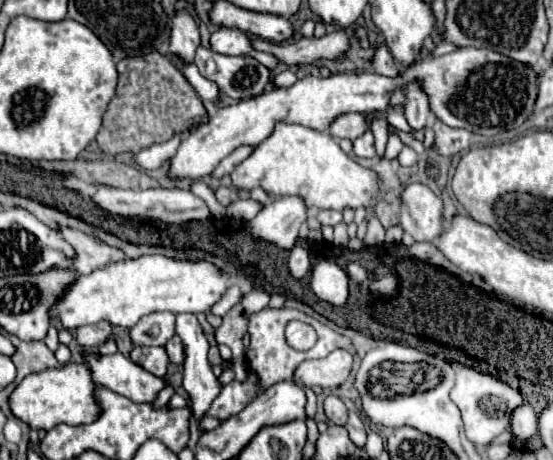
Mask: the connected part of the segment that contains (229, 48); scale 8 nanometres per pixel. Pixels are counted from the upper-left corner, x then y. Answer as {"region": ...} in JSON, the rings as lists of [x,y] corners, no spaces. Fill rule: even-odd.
{"region":[[[219,28],[211,34],[211,50],[219,52],[219,54],[227,54],[227,56],[253,56],[263,64],[271,64],[271,56],[263,54],[263,52],[255,52],[251,46],[251,40],[245,32],[237,30],[237,28]]]}

